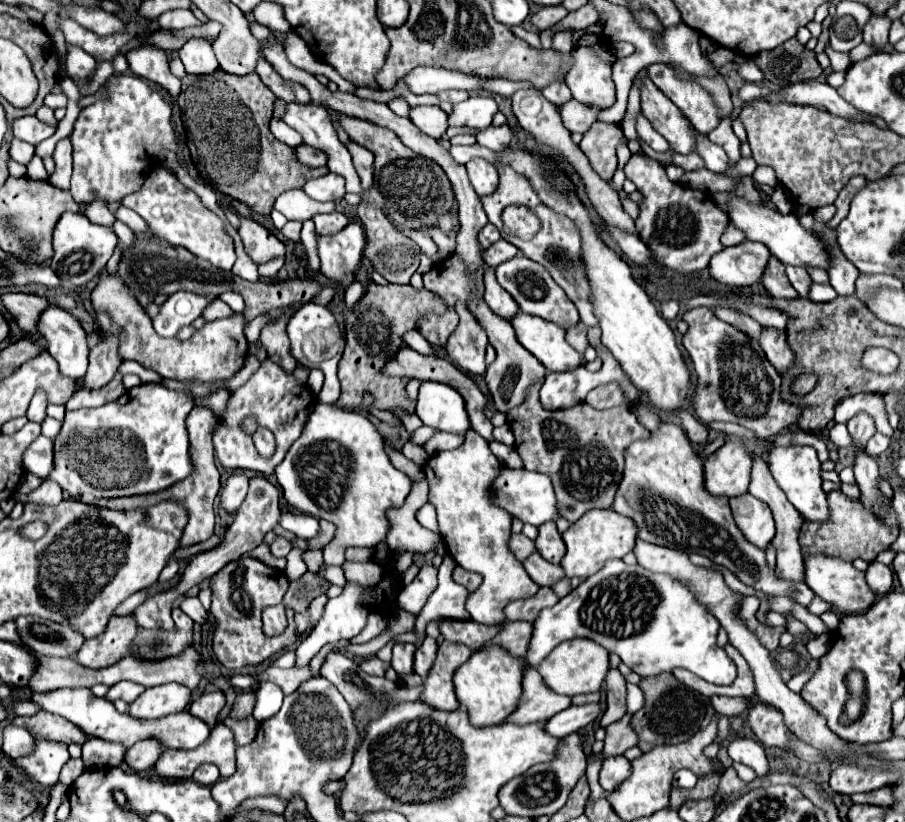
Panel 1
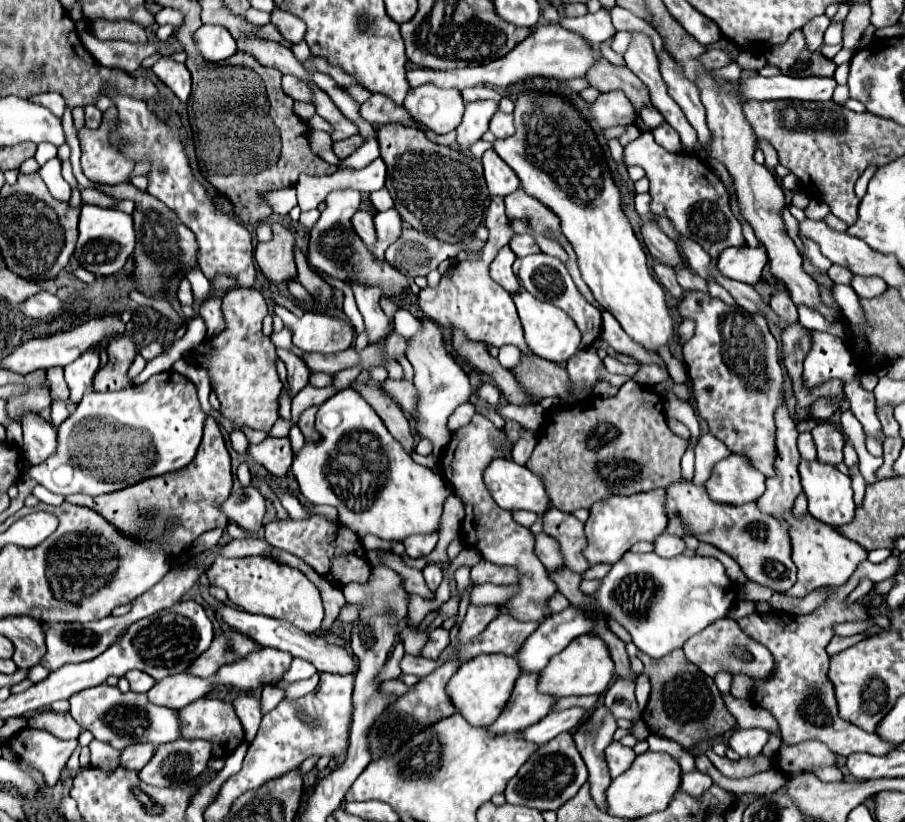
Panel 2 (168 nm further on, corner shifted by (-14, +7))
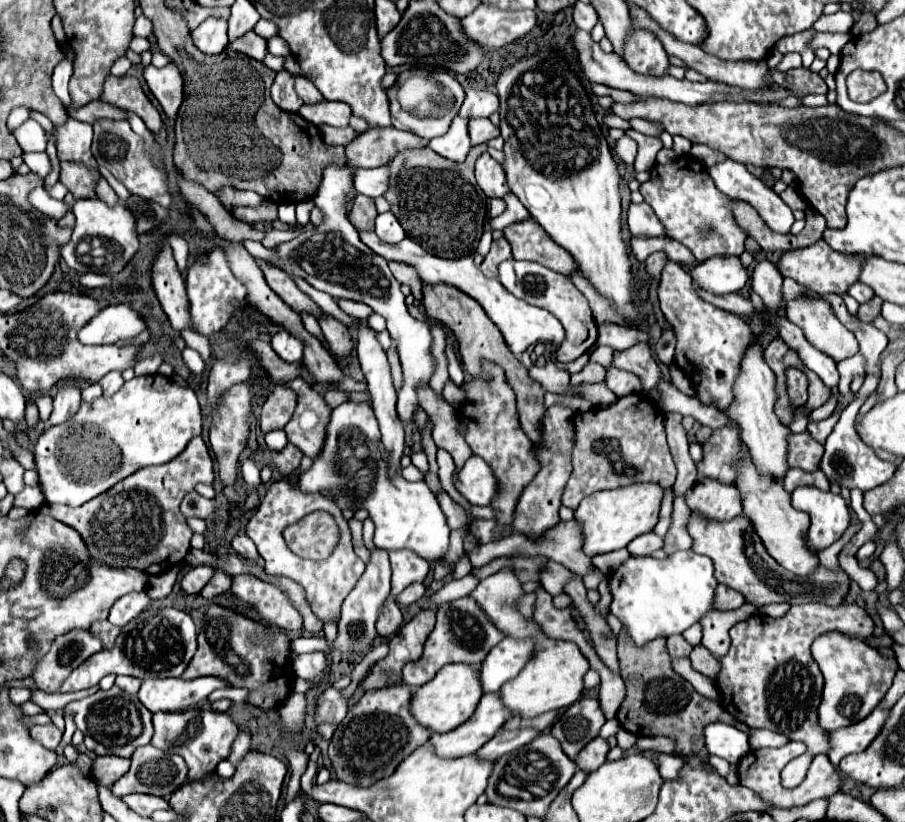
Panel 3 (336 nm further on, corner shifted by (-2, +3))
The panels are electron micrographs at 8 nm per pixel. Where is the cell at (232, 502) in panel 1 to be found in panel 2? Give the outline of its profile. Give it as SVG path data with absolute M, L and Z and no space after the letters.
M250 485L246 489L234 491L228 501L222 503L222 513L226 513L226 517L246 533L256 535L262 529L262 517L266 513L264 505L264 497Z

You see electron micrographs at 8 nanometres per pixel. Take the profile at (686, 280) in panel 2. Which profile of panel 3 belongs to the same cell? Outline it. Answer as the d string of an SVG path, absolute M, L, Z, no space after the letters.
M694 285L694 291L696 291L698 297L702 297L706 303L712 303L714 307L724 309L724 311L730 311L730 313L734 313L734 315L752 315L752 313L754 313L754 307L752 307L750 299L744 299L744 297L738 295L738 293L714 295L714 293L710 293L710 291L700 289L698 285Z

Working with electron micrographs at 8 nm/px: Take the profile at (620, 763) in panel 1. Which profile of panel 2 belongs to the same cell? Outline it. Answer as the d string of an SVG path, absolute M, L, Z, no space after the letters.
M612 741L606 747L606 763L608 763L610 777L618 777L620 773L624 773L634 759L636 759L636 753L630 747L620 745L618 741Z

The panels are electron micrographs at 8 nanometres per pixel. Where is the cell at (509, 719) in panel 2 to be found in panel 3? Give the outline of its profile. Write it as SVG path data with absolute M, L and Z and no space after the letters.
M488 693L466 723L448 733L434 733L430 741L440 757L472 755L486 745L510 717L512 711L502 703L500 693Z

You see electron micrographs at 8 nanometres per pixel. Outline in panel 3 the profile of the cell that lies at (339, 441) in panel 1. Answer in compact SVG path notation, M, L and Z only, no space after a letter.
M346 401L332 409L326 439L312 467L298 473L296 485L302 493L326 493L340 509L366 509L376 525L374 545L378 549L412 549L426 561L438 561L448 549L450 527L436 495L426 483L410 483L400 471L390 475L390 455L382 445L378 421L370 405Z

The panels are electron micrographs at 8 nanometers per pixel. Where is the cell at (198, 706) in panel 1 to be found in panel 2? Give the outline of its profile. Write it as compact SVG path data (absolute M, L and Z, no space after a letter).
M202 697L192 705L178 711L182 717L182 739L204 739L212 743L212 757L228 757L240 743L244 743L244 729L234 713L232 703L220 701L216 697Z

